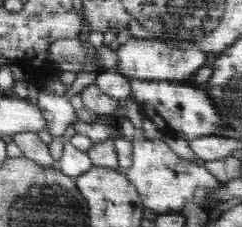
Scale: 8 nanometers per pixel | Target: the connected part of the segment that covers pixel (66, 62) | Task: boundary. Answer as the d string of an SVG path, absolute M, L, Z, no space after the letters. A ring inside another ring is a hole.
M79 37L75 39L58 39L50 46L50 59L60 68L62 72L81 72L87 63L85 50Z

